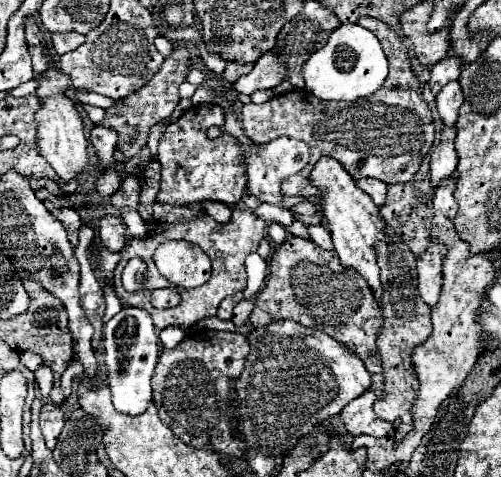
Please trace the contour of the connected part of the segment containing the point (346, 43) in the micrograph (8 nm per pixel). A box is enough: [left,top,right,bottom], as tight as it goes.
[302,24,388,100]

